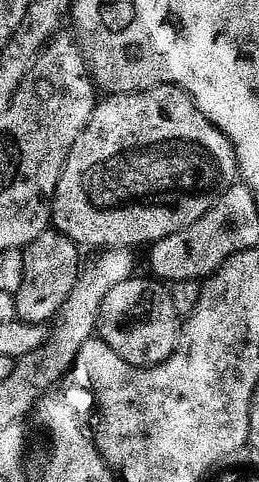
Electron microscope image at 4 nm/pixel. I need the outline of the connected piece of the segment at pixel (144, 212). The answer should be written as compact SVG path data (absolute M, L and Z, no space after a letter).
M158 86L152 90L146 90L140 94L113 94L104 97L96 105L93 116L87 125L87 131L73 144L69 152L69 160L63 169L63 175L59 181L59 187L55 193L55 205L53 207L53 226L63 237L75 243L80 248L86 246L99 246L109 250L138 251L138 246L150 247L156 242L165 240L201 220L216 206L225 195L235 186L240 185L239 161L233 144L227 139L202 111L197 104L180 88L180 86Z

